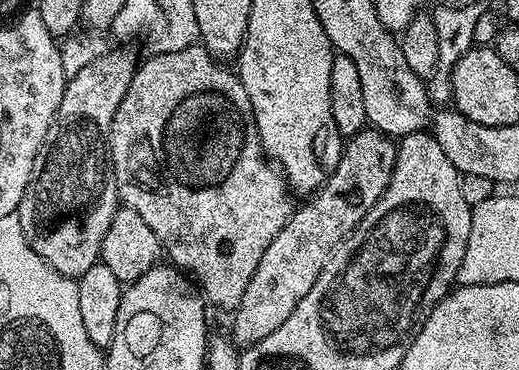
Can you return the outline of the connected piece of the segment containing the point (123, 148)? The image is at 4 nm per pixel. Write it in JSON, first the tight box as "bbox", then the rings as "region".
{"bbox":[108,45,294,309],"region":[[[193,45],[182,49],[178,53],[162,53],[161,55],[154,55],[145,58],[145,63],[141,62],[136,68],[136,76],[130,81],[130,89],[126,93],[126,97],[122,97],[122,101],[118,105],[118,109],[114,113],[112,118],[112,132],[110,133],[110,141],[108,147],[112,151],[112,168],[116,174],[116,188],[120,194],[120,201],[123,206],[134,209],[134,213],[138,213],[138,217],[142,217],[142,221],[146,221],[146,225],[150,225],[150,229],[154,229],[154,237],[158,237],[161,248],[166,252],[173,264],[179,270],[187,273],[198,284],[199,290],[202,292],[205,300],[209,304],[212,303],[216,307],[228,307],[228,309],[234,309],[242,301],[242,293],[246,293],[246,285],[250,285],[250,277],[254,277],[254,269],[258,269],[258,261],[262,261],[262,253],[266,253],[266,245],[270,245],[270,241],[274,241],[274,237],[278,237],[280,230],[286,225],[286,221],[292,216],[294,210],[294,202],[292,203],[293,196],[290,194],[290,188],[279,168],[279,166],[273,165],[266,158],[264,153],[264,146],[260,140],[260,134],[258,133],[258,125],[256,124],[256,118],[254,117],[254,109],[250,105],[250,97],[246,93],[246,89],[242,85],[239,74],[235,70],[227,71],[223,67],[223,62],[217,61],[214,56],[203,45]]]}

